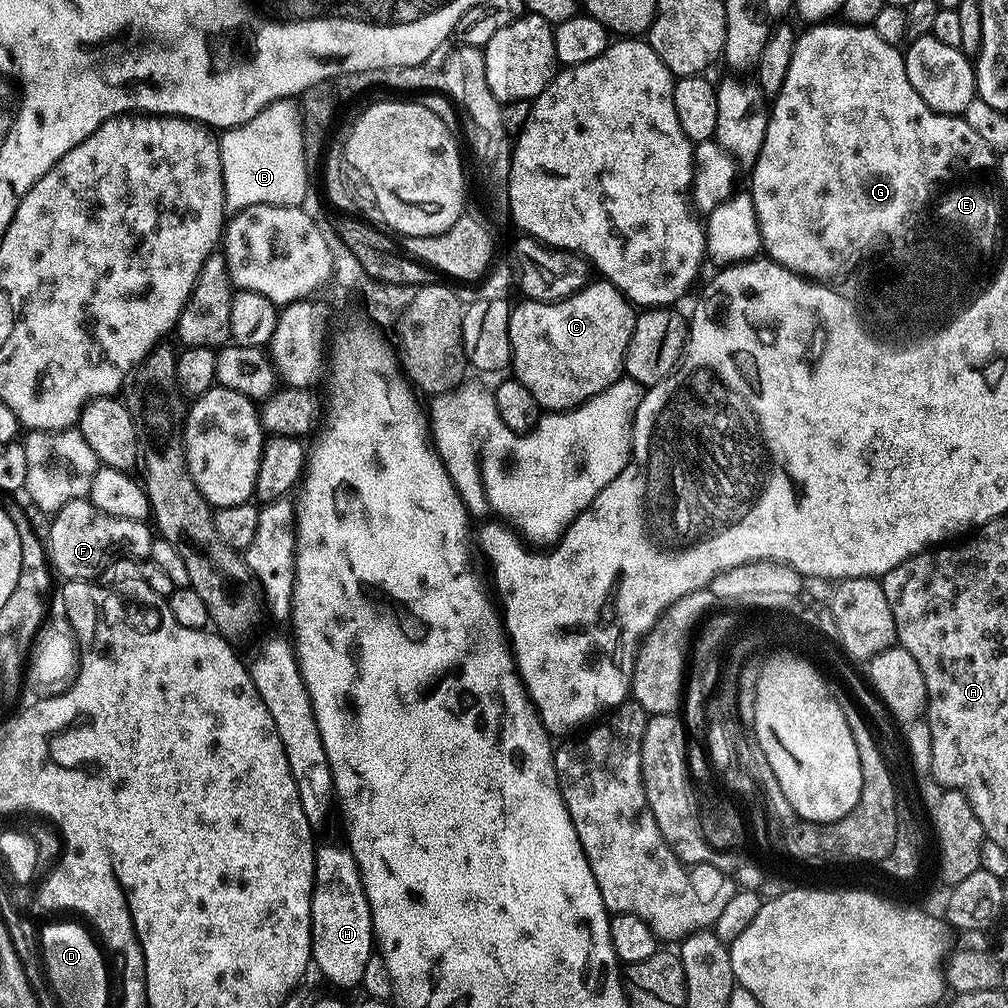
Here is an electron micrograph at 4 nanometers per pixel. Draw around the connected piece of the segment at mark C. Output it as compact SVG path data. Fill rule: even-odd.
M603 278L597 281L597 284L585 284L580 291L562 300L525 299L524 304L517 308L515 305L508 313L512 347L511 371L516 371L513 372L515 379L520 380L522 386L526 386L530 394L534 394L541 409L548 412L567 412L570 408L577 408L579 404L602 394L602 390L606 390L615 380L625 375L624 355L634 334L638 312L619 288Z

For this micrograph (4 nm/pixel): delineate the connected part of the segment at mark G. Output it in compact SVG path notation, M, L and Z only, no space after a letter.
M820 22L809 27L809 32L800 32L799 47L792 55L788 73L782 82L781 90L770 104L768 129L764 135L764 145L758 154L756 164L750 170L752 176L752 211L755 212L760 223L760 242L763 251L775 263L781 264L784 269L797 272L812 272L813 275L829 275L832 268L837 269L843 263L848 263L850 255L854 254L863 242L872 240L877 232L889 231L897 226L904 226L906 218L910 218L920 201L924 200L928 188L937 178L946 178L949 172L994 166L998 163L997 153L976 131L970 127L968 121L956 114L935 112L910 86L910 78L906 78L906 66L901 49L894 44L882 42L871 26L843 26L839 28L831 22Z

